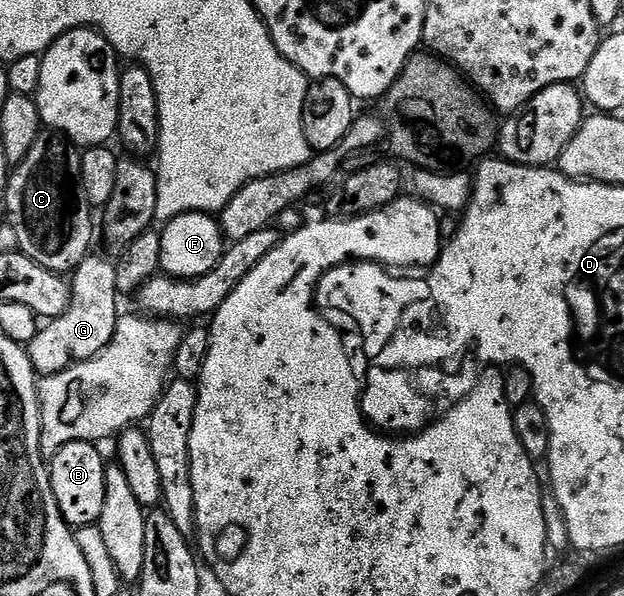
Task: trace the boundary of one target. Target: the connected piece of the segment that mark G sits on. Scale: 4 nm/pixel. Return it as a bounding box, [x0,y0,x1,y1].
[26,255,121,377]

